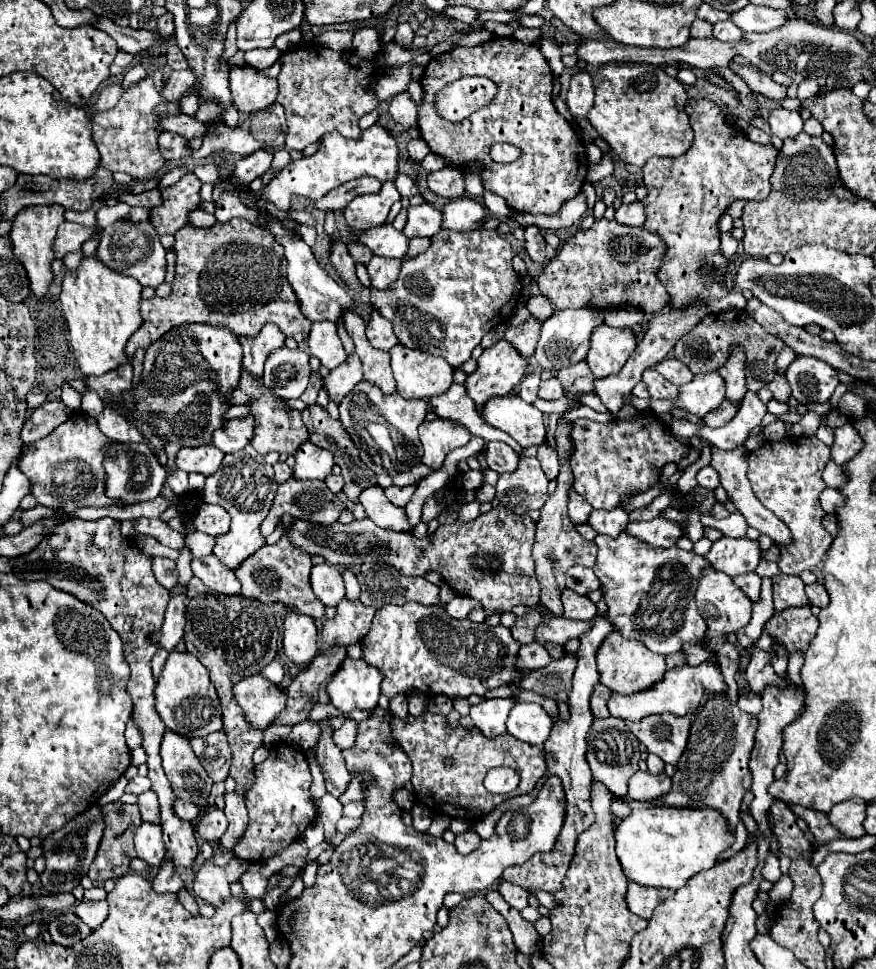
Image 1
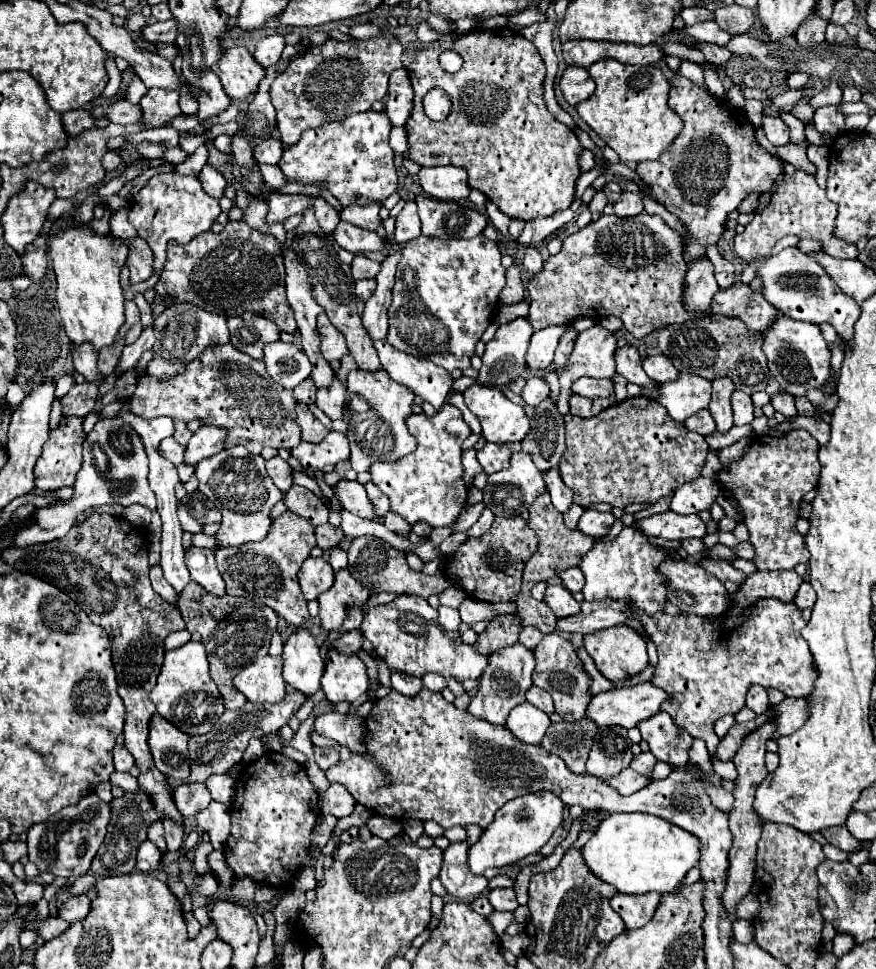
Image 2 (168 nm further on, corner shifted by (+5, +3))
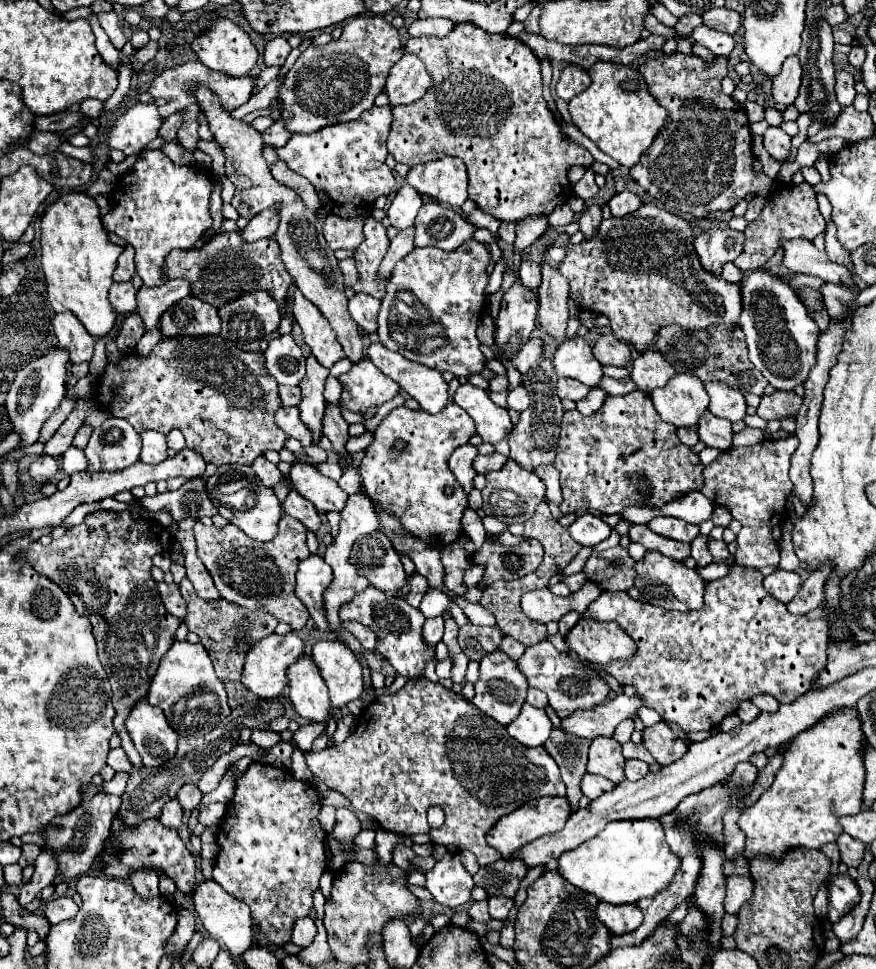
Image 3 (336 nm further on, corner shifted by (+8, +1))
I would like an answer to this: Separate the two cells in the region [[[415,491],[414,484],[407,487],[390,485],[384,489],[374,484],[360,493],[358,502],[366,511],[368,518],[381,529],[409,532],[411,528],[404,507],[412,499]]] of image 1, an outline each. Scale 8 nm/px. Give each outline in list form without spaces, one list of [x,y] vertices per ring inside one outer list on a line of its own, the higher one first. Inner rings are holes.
[[[377,484],[364,489],[358,496],[358,502],[366,511],[366,515],[381,529],[396,532],[411,530],[404,508],[400,508],[388,501],[384,489]]]
[[[390,485],[390,487],[384,488],[385,496],[390,503],[397,505],[400,508],[406,507],[406,504],[412,499],[413,494],[416,491],[416,485],[407,485],[407,487],[400,487],[396,485]]]

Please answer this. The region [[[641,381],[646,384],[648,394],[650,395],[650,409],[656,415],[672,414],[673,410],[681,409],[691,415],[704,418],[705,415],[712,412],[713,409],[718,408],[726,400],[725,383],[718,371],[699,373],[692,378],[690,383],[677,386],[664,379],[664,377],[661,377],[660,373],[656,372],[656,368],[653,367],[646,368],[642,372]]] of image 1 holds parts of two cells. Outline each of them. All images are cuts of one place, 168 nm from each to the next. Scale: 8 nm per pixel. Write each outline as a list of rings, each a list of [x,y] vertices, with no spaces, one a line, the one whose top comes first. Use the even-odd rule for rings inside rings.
[[[654,367],[642,372],[641,381],[646,384],[650,400],[676,400],[678,397],[678,386],[661,377]]]
[[[718,371],[699,373],[690,383],[677,388],[676,400],[650,400],[650,409],[656,415],[673,413],[681,409],[691,415],[704,418],[726,400],[725,383]]]

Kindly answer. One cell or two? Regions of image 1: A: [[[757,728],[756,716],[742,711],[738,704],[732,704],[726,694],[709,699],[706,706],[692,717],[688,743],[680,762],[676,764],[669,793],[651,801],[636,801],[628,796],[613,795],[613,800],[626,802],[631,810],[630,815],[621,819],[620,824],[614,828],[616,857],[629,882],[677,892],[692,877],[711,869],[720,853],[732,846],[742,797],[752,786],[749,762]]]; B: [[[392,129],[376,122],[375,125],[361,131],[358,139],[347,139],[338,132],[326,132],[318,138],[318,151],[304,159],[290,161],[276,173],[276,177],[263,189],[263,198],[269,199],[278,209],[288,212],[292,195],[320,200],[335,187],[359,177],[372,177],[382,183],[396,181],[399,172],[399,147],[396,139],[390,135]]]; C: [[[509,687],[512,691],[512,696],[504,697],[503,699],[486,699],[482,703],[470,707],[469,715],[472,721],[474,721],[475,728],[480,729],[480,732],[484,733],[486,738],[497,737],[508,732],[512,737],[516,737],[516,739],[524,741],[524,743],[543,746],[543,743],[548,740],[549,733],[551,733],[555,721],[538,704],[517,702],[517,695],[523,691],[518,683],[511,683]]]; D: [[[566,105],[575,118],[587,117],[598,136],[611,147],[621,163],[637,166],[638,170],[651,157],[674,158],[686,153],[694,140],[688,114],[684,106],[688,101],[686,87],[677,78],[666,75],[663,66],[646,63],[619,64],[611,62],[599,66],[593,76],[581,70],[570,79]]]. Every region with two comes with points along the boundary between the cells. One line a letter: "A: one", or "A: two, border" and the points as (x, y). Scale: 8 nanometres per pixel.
A: two, border (631, 810), (649, 806), (709, 807), (723, 818), (726, 827), (733, 834)
B: one
C: two, border (516, 701), (506, 719), (507, 731)
D: two, border (592, 76), (594, 97), (593, 104), (587, 111), (587, 116)

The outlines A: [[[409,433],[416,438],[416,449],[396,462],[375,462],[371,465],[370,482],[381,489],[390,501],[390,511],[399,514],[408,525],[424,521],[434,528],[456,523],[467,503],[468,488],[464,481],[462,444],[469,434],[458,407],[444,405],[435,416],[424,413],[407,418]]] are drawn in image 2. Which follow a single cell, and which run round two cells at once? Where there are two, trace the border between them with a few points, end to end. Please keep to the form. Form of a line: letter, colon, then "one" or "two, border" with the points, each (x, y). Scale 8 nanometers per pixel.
A: one

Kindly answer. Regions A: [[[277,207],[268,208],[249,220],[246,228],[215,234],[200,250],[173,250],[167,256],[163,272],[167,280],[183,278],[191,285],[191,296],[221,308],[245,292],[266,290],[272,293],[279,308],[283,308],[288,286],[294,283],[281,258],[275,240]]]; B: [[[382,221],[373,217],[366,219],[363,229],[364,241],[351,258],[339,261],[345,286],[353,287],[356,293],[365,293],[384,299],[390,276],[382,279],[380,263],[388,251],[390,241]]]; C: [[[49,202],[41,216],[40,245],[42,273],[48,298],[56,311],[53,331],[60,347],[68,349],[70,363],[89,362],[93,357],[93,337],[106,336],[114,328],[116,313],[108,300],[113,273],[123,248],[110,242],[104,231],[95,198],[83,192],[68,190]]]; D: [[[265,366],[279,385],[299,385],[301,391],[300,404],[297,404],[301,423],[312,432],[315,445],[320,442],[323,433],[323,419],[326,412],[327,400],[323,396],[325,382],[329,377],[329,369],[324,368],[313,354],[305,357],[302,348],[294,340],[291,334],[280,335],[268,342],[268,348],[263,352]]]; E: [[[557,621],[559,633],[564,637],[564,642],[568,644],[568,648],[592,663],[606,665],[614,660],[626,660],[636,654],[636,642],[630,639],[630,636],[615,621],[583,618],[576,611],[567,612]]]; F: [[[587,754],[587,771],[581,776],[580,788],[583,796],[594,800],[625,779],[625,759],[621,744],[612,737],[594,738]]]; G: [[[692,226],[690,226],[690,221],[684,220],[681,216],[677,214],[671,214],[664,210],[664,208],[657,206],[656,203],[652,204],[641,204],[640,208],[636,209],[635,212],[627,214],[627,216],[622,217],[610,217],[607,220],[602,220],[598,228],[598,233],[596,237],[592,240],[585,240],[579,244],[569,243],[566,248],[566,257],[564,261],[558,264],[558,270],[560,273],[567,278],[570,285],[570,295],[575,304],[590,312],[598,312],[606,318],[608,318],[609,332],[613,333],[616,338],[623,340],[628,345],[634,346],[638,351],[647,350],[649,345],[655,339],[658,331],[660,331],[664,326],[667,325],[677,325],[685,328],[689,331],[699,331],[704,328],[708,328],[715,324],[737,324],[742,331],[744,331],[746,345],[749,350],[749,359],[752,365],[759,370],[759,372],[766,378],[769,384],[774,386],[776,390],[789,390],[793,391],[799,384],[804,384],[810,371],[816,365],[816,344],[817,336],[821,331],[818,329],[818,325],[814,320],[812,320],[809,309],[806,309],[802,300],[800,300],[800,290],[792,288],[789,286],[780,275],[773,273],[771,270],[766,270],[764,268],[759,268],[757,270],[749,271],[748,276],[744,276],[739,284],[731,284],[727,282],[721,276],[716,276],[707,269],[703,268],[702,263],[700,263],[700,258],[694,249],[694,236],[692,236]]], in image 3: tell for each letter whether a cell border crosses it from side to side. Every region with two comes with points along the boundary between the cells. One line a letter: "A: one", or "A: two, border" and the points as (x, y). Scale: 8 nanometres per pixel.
A: two, border (239, 230), (240, 237), (246, 242), (265, 237), (274, 237)
B: two, border (351, 258), (354, 260), (358, 275), (357, 282), (352, 286)
C: two, border (56, 312), (58, 310), (68, 310), (92, 337)
D: two, border (306, 357), (304, 375), (299, 380), (299, 384)
E: two, border (582, 618), (572, 627), (564, 637)
F: two, border (587, 772), (602, 775), (614, 785)
G: two, border (739, 284), (740, 312), (737, 323)

